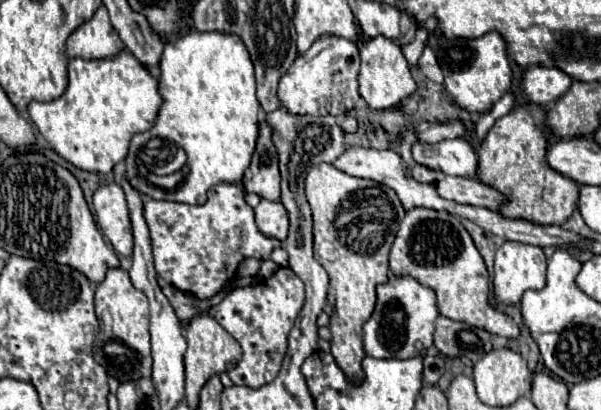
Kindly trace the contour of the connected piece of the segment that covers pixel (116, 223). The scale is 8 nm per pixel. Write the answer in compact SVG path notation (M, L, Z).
M102 184L92 198L96 222L112 248L122 256L132 256L134 236L130 224L130 210L124 190L118 184Z

